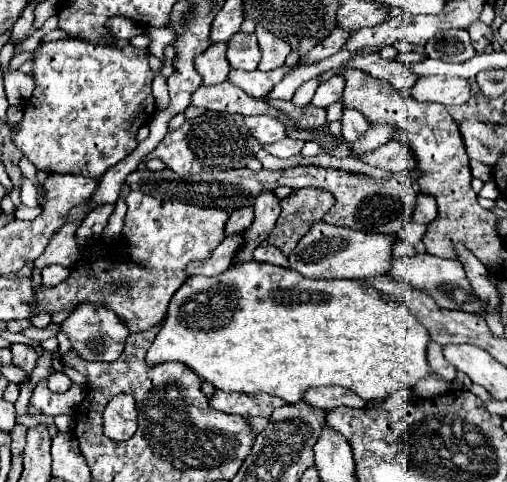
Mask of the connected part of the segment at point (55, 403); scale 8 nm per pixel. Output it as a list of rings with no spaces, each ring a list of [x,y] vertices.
[[[40,380],[30,398],[30,406],[36,408],[44,416],[56,416],[60,412],[74,412],[80,400],[84,400],[85,397],[85,386],[73,383],[65,393],[56,394],[48,390],[46,380]]]

